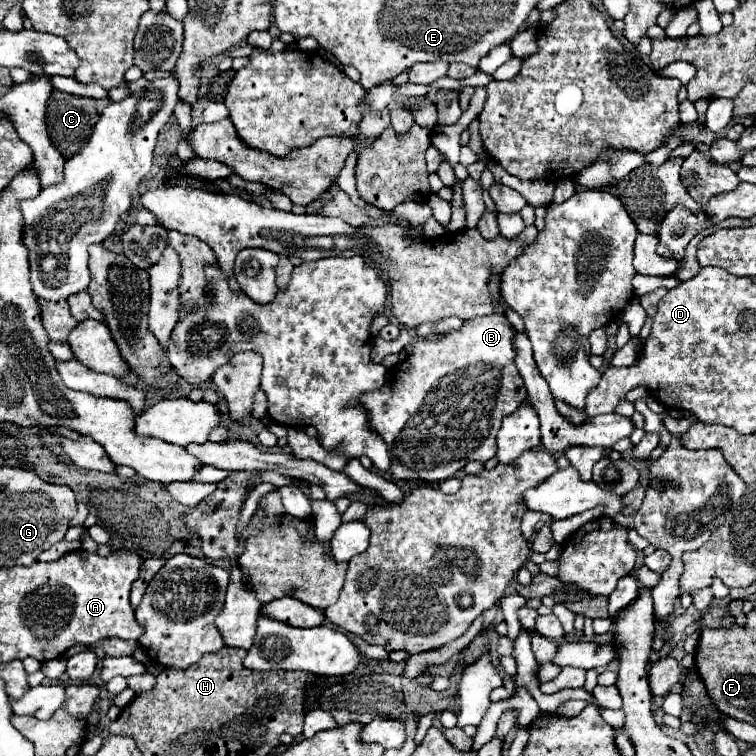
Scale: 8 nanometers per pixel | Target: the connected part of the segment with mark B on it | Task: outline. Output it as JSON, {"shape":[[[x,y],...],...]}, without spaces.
{"shape":[[[504,314],[476,316],[464,320],[462,328],[442,336],[416,340],[410,354],[392,366],[386,374],[386,384],[374,392],[366,392],[358,398],[358,404],[368,410],[370,428],[382,436],[388,446],[392,464],[390,474],[396,480],[422,480],[440,484],[456,476],[470,462],[488,462],[496,456],[496,434],[504,416],[512,414],[524,400],[526,390],[516,370],[514,358],[514,330]]]}

